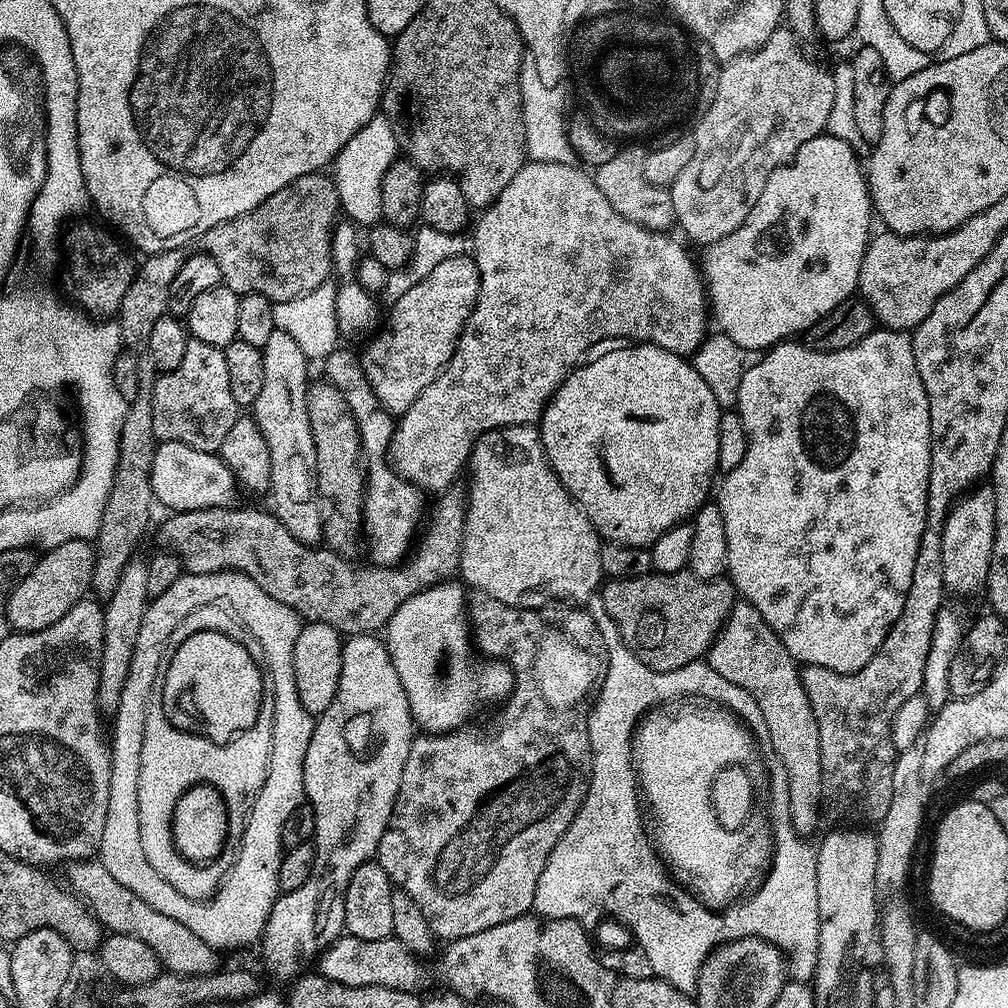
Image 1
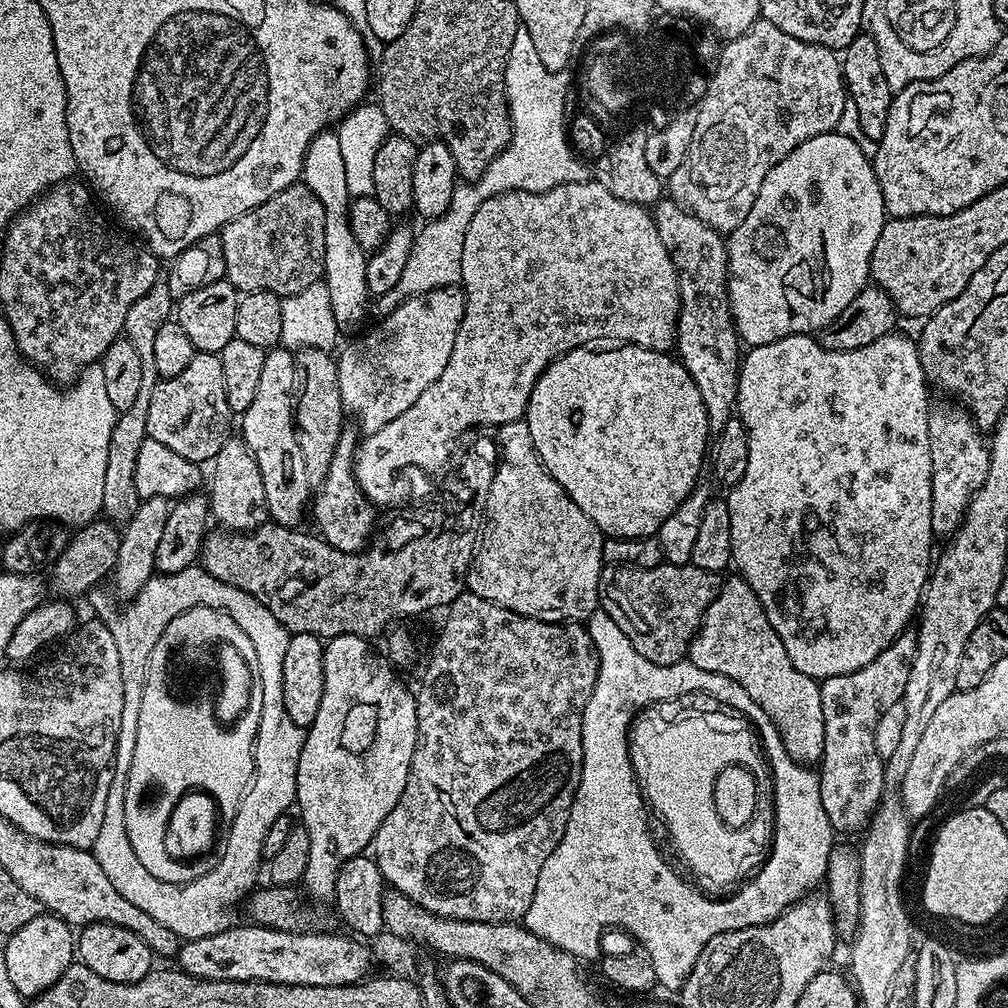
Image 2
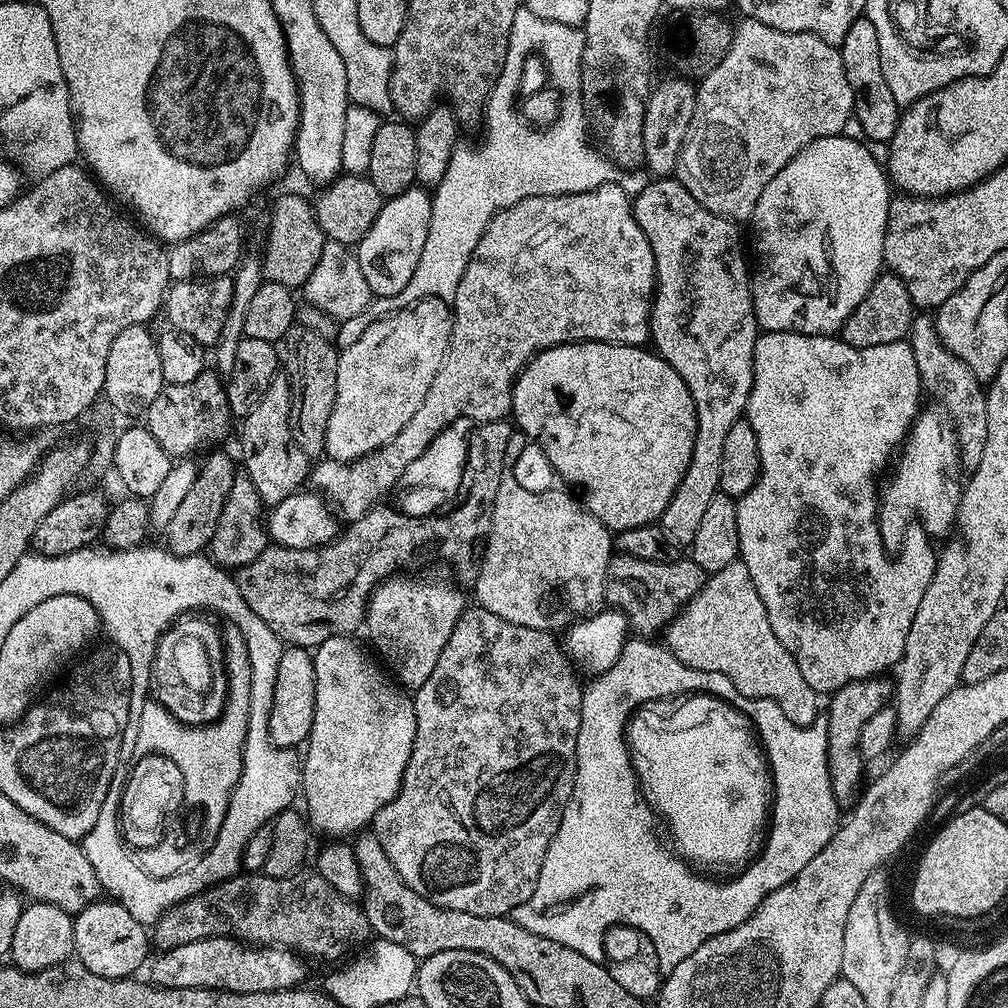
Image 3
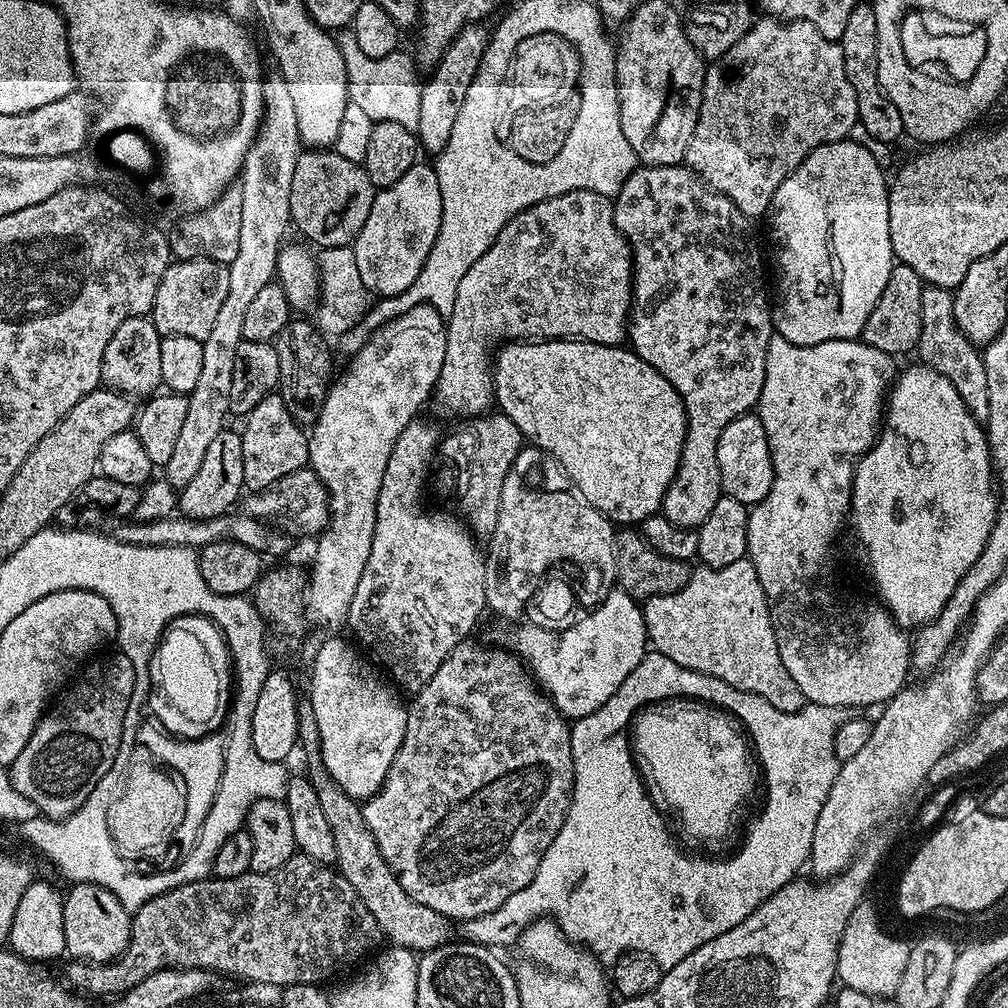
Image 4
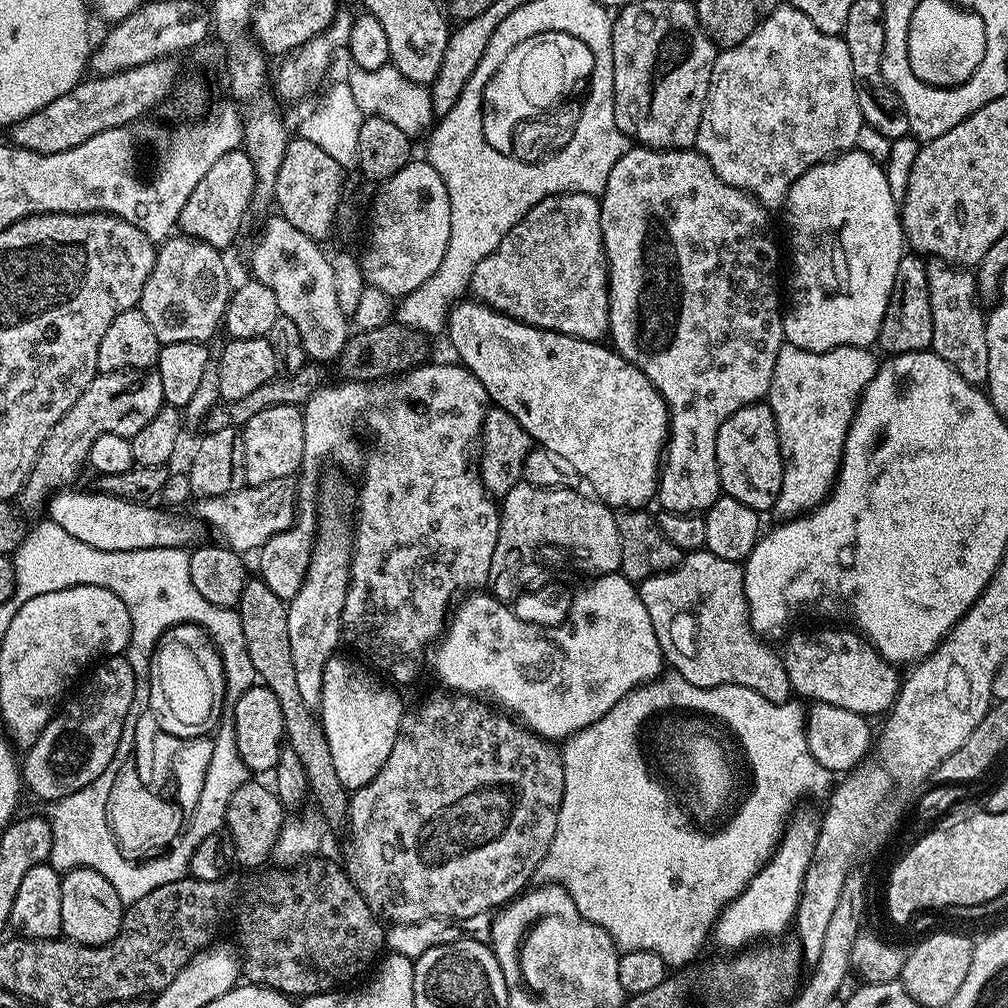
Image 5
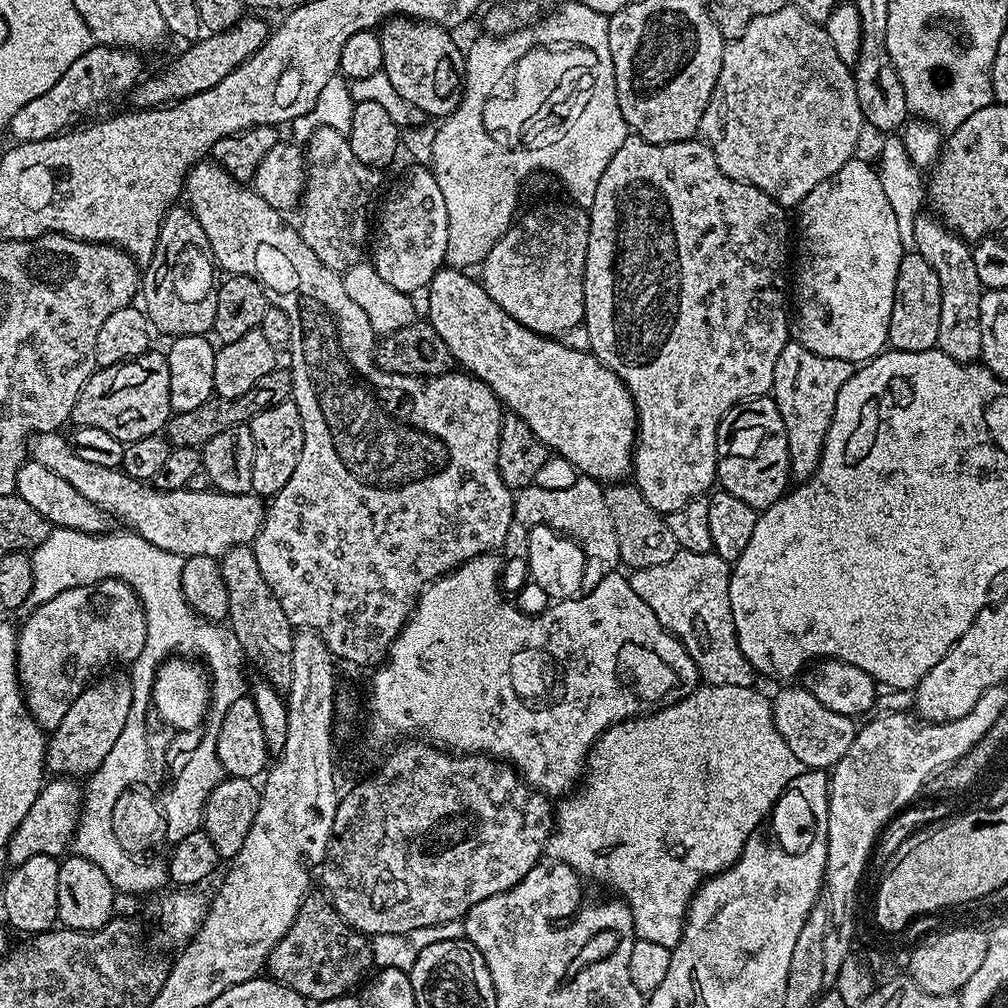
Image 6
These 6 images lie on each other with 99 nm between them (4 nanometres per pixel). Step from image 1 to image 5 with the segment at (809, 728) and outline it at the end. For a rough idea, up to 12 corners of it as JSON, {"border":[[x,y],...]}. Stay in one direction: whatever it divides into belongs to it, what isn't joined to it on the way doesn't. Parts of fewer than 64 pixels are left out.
{"border":[[707,550],[639,581],[667,667],[793,699],[744,570]]}

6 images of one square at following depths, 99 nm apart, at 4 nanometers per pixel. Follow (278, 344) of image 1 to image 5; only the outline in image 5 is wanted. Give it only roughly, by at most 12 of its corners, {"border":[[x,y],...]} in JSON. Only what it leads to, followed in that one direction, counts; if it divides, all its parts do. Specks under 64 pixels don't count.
{"border":[[297,405],[246,422],[247,486],[295,477],[304,461]]}

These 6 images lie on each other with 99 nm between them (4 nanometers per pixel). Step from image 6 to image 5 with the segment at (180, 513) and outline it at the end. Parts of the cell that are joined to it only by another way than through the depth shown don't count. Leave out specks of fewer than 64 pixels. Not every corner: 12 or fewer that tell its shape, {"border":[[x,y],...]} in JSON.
{"border":[[293,477],[205,496],[221,545],[255,553],[296,520]]}

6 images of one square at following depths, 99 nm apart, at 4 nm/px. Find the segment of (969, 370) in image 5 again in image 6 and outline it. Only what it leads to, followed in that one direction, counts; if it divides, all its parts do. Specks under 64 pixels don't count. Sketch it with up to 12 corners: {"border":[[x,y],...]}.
{"border":[[921,212],[915,251],[938,274],[936,348],[980,360],[982,285],[972,248]]}

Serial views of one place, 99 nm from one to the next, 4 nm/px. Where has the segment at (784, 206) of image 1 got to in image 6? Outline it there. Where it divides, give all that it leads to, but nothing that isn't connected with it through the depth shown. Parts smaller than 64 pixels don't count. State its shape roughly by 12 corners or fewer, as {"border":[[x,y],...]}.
{"border":[[877,169],[806,194],[795,343],[888,344],[905,253]]}

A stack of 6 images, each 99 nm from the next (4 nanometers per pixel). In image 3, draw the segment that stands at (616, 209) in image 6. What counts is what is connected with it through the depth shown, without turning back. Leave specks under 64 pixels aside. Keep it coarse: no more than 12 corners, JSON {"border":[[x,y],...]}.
{"border":[[679,179],[632,200],[654,250],[656,355],[696,411],[662,510],[691,546],[754,382],[737,221]]}

